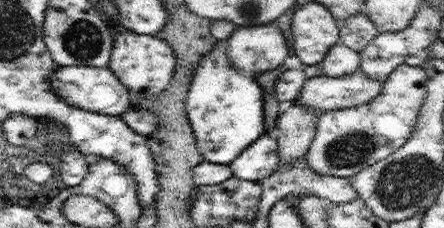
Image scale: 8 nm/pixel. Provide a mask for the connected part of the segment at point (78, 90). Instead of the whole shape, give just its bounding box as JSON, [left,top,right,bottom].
[50,66,136,116]

